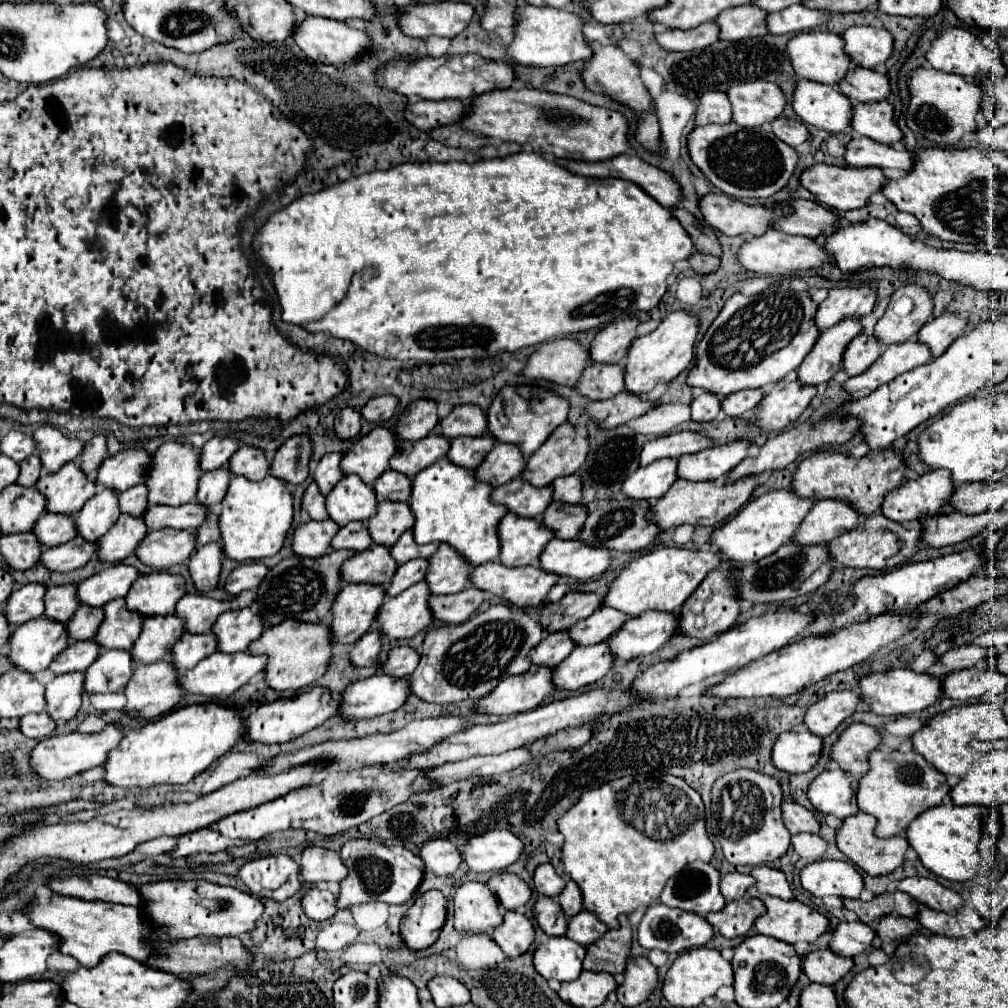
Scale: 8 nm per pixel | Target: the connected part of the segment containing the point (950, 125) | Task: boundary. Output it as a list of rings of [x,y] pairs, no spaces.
[[[918,68],[910,76],[910,108],[906,114],[908,128],[938,146],[958,146],[966,134],[978,130],[976,116],[982,108],[982,88],[974,82],[968,82],[956,74],[942,74],[934,68]]]

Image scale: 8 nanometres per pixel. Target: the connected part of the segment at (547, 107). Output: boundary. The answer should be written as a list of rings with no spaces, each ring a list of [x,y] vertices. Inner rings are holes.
[[[532,88],[494,90],[478,96],[474,114],[470,114],[462,126],[476,134],[486,134],[488,138],[530,144],[534,152],[556,160],[602,162],[630,150],[630,122],[624,114],[592,106],[572,96],[548,94]]]

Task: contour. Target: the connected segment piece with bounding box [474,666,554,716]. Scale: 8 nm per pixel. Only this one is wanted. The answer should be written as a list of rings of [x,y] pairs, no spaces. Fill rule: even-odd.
[[[530,666],[528,672],[502,680],[492,692],[476,702],[474,710],[490,716],[528,712],[538,708],[542,698],[552,690],[554,686],[550,684],[550,668]]]

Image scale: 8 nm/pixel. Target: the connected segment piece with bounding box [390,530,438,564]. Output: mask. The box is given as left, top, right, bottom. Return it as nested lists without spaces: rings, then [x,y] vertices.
[[[410,530],[406,534],[400,536],[400,540],[390,548],[390,556],[398,562],[404,564],[408,560],[414,558],[430,558],[430,554],[434,554],[434,548],[438,548],[438,544],[426,544],[426,546],[418,546],[414,542],[414,538],[410,538]]]

